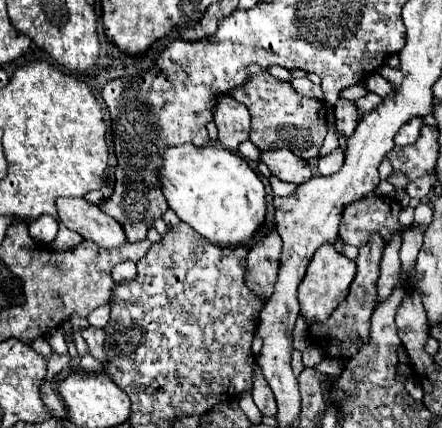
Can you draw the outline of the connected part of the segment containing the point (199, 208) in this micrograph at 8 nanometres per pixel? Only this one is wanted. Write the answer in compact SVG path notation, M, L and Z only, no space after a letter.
M175 146L161 156L163 196L177 218L213 244L245 244L263 226L265 186L237 154L217 146Z

